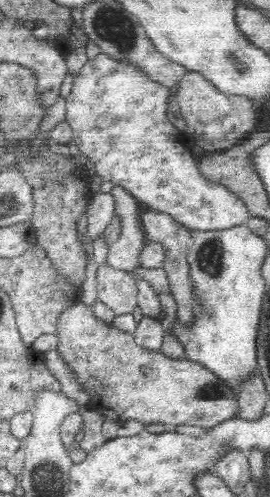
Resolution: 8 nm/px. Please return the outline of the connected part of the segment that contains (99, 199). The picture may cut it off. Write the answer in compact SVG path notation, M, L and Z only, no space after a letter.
M97 192L88 200L87 210L87 232L85 235L79 235L82 245L87 242L94 242L103 234L105 228L110 224L112 217L115 215L116 201L112 193Z

